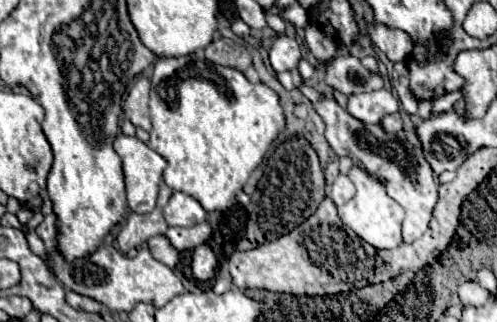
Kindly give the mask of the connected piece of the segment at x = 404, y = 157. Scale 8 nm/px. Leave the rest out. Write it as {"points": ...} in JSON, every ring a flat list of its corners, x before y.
{"points":[[333,97,317,103,315,111,325,121,325,139,335,155,349,157,355,167,361,167,369,175,377,177,385,185,389,197,393,197,405,209,403,241,411,243,419,239,427,231,433,207,437,203,437,183,433,179,431,165,423,157,421,141,417,141,415,131,403,129,399,133,389,133,377,123,367,125,363,121,357,121,353,115,349,115,349,111,339,107]]}

